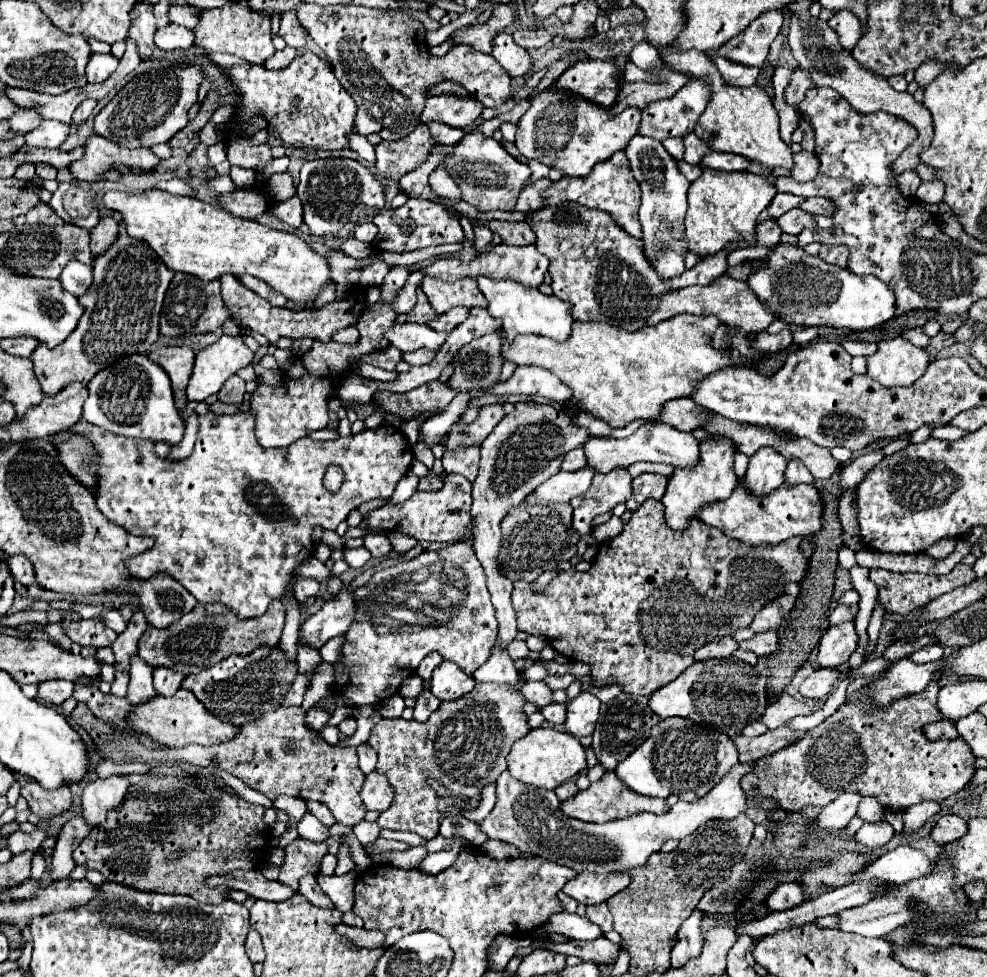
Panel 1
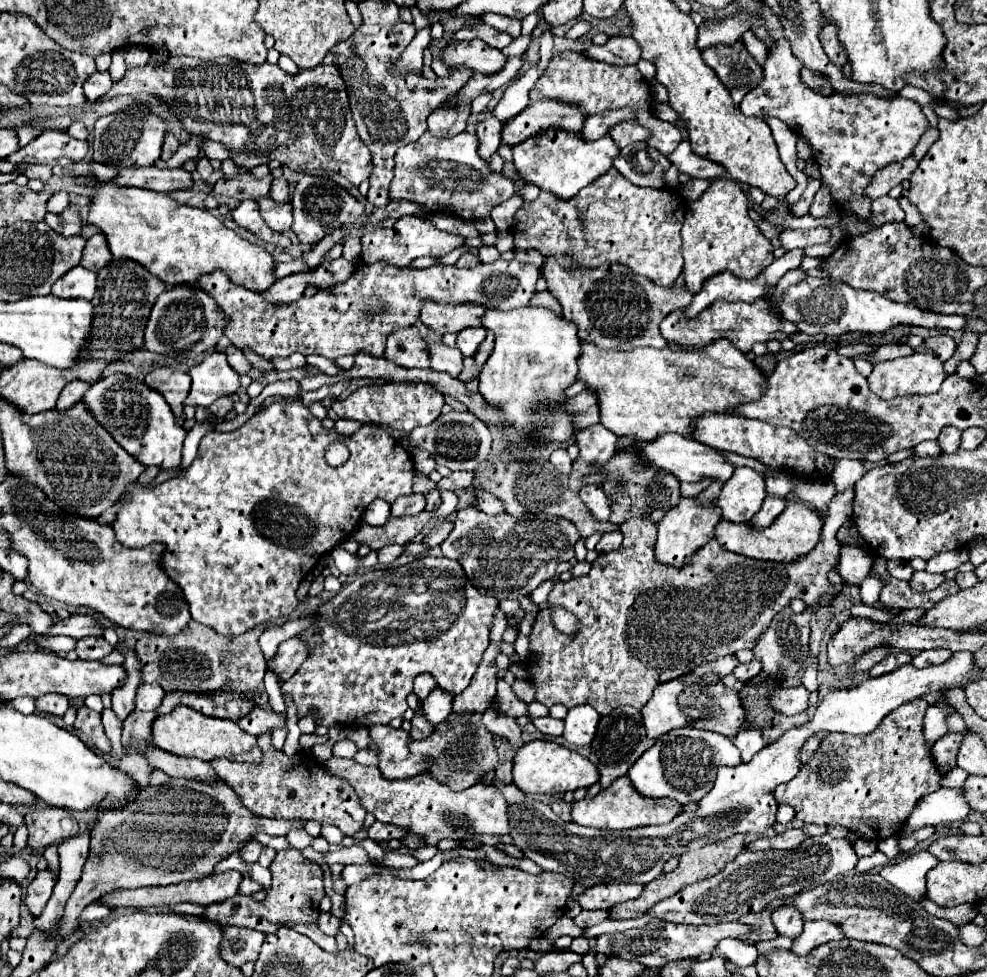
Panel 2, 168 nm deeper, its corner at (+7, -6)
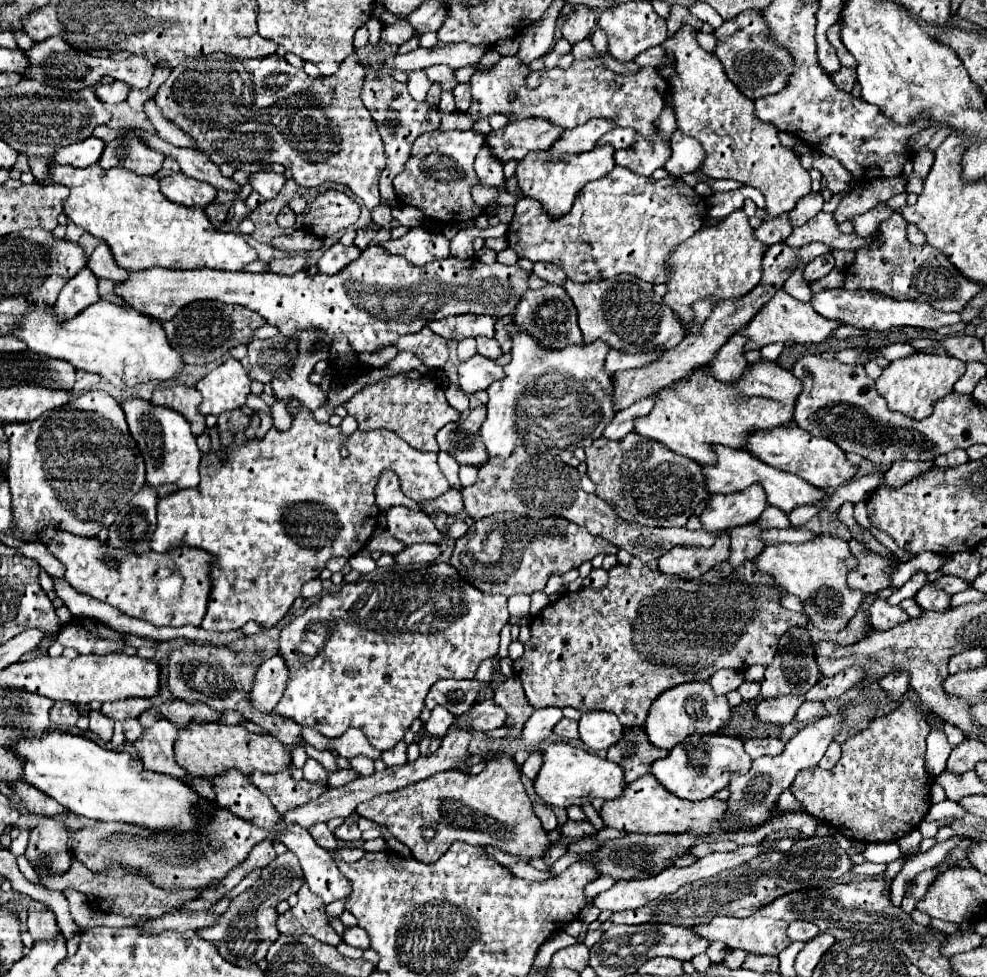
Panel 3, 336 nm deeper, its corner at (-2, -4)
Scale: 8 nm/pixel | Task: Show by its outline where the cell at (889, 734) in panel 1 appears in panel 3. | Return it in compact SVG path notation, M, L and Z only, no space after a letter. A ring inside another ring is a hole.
M905 700L891 714L873 720L867 730L849 736L841 744L841 760L831 770L821 770L819 766L801 770L791 784L791 792L811 816L829 822L849 840L865 844L895 842L915 830L931 806L929 790L933 780L925 770L925 740L929 736L929 728L925 714L919 712L911 700Z

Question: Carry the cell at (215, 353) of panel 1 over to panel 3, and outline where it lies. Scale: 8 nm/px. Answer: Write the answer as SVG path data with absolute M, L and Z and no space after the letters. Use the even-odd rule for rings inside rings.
M229 358L219 368L209 372L195 388L201 392L203 402L199 410L219 416L221 412L239 410L247 404L251 380L239 360Z

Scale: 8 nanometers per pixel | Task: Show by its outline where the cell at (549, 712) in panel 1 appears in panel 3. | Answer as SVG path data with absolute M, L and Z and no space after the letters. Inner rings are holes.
M563 718L557 728L555 728L555 736L559 736L561 740L577 740L579 738L579 732L577 732L577 722L575 720L569 720L569 718Z

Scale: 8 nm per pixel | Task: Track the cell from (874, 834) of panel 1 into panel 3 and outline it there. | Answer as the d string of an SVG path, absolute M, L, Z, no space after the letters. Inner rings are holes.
M871 862L855 864L851 866L851 872L857 876L865 876L865 878L879 878L885 872L885 864L871 864Z

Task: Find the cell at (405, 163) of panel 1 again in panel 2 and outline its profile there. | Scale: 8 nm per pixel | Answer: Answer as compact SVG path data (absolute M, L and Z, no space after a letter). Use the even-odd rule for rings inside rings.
M462 132L454 138L434 138L422 134L414 144L408 144L396 152L394 178L390 182L390 198L414 200L428 206L432 212L448 206L448 212L464 220L484 220L500 202L508 200L514 192L514 180L502 172L490 170L490 164L478 154L476 134Z

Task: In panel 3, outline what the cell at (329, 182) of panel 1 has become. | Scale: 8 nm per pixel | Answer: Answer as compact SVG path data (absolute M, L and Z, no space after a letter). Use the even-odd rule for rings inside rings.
M327 190L315 198L311 210L305 214L303 228L319 238L327 238L353 226L359 218L359 212L361 210L357 202L353 202L349 196L337 190Z

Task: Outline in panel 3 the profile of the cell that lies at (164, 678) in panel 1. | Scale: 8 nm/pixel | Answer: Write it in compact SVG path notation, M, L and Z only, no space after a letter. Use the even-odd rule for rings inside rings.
M115 700L101 704L101 714L123 722L127 718L137 718L147 708L151 708L151 700Z

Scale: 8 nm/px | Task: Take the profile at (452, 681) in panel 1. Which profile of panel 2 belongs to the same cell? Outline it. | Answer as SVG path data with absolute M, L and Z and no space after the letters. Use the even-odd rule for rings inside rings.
M440 686L434 688L424 700L422 700L422 710L424 716L428 718L428 722L432 726L436 726L436 722L446 720L446 716L452 712L452 702L454 702L454 694L448 690L442 690Z

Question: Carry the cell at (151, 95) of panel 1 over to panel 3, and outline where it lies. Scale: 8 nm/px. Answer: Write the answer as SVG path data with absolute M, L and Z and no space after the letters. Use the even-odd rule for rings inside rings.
M125 136L125 138L117 138L105 146L99 166L101 168L123 166L135 174L153 176L155 172L161 170L163 160L165 160L165 156L161 152L147 148L139 138Z

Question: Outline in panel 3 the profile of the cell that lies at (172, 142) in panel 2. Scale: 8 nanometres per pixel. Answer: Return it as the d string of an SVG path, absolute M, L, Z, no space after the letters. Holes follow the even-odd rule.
M165 158L163 168L155 174L155 178L165 178L165 176L171 176L171 174L177 174L177 172L179 172L179 164L177 164L177 160L173 160L173 158Z

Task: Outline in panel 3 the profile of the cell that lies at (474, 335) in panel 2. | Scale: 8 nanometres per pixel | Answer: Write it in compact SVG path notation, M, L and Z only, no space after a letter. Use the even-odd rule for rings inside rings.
M479 336L479 338L477 338L477 352L479 352L481 356L493 358L493 360L503 354L501 348L499 348L499 344L497 344L497 340L495 340L495 338L489 340L489 338L485 338L485 336Z

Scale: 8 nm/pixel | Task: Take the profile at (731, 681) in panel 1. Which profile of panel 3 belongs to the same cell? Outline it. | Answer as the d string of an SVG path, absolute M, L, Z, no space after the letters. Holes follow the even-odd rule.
M693 682L693 684L681 684L677 688L671 688L669 692L663 692L651 706L647 720L645 720L645 732L653 746L657 748L675 748L691 734L713 734L717 732L725 722L731 718L731 708L727 704L725 696L713 696L711 690L707 690L707 684Z

